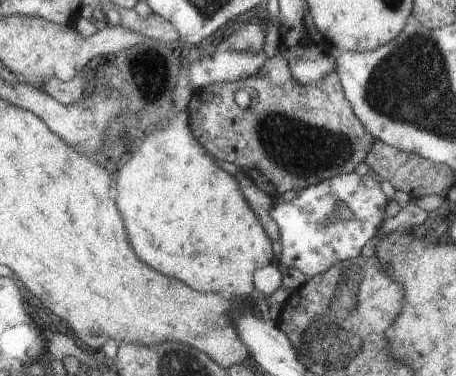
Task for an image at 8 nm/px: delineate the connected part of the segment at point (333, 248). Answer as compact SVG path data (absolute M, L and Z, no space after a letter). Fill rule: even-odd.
M354 171L350 173L342 172L313 186L305 187L296 193L292 201L274 201L270 217L279 225L281 245L283 247L277 264L278 269L284 273L288 267L296 267L310 279L314 275L326 271L335 263L360 258L360 251L362 251L366 241L370 241L372 237L377 236L380 229L382 229L382 223L388 219L386 214L388 202L389 199L381 188L381 181L373 173L370 172L361 176ZM339 202L344 203L351 210L354 219L330 222L331 214L337 208Z

